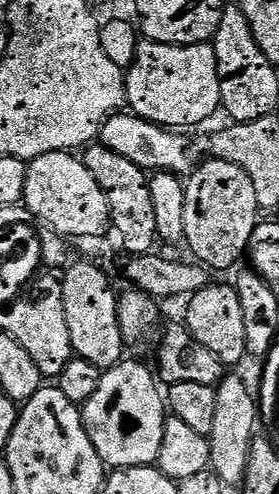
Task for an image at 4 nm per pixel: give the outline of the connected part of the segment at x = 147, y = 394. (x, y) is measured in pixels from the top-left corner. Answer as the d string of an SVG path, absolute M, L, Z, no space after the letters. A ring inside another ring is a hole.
M123 361L103 374L95 395L84 404L82 422L86 425L88 437L103 463L111 468L148 467L157 460L160 453L161 442L164 441L164 427L168 418L168 403L163 392L162 395L158 392L160 383L155 372L151 368L150 371L142 363Z

